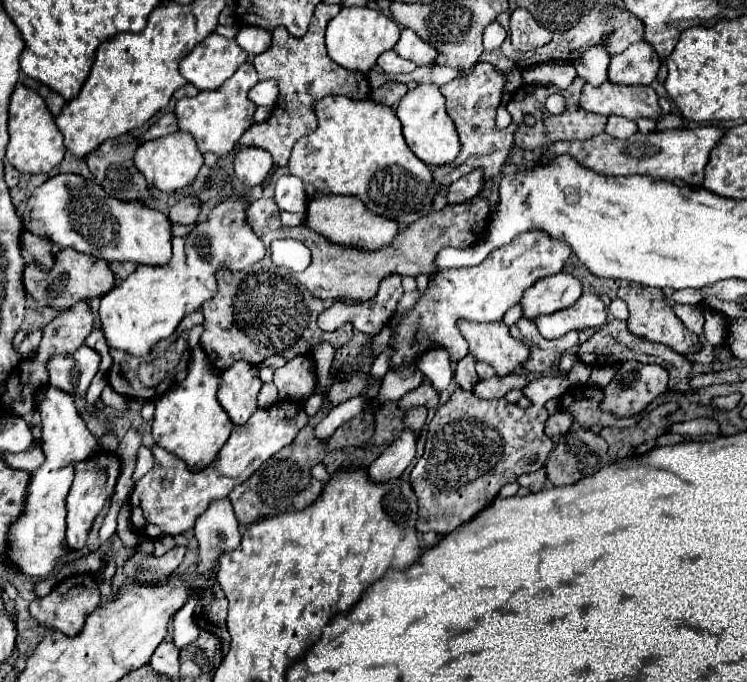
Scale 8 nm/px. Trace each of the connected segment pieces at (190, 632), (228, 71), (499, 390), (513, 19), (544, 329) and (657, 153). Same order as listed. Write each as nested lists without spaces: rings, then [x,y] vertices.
[[[206,587],[194,589],[192,595],[188,597],[186,605],[172,619],[172,629],[174,629],[172,641],[174,641],[174,645],[178,649],[184,649],[192,641],[196,641],[196,637],[200,637],[200,633],[202,633],[202,629],[194,623],[194,609],[196,609],[198,601],[202,601],[202,593],[204,591],[206,591]]]
[[[214,31],[180,61],[180,73],[200,91],[214,91],[246,63],[246,59],[248,53],[234,39],[226,39]]]
[[[512,373],[510,377],[492,377],[488,381],[478,381],[478,385],[474,387],[474,395],[478,399],[498,399],[512,389],[522,389],[526,383],[528,379],[518,373]]]
[[[514,9],[510,15],[510,39],[512,47],[518,51],[527,52],[538,49],[546,43],[550,43],[552,33],[538,25],[534,17],[526,9]]]
[[[582,293],[582,297],[568,309],[556,311],[552,315],[542,315],[534,323],[542,337],[558,339],[572,329],[580,331],[586,327],[602,327],[606,323],[606,307],[596,295]]]
[[[702,125],[694,129],[670,129],[670,131],[652,131],[652,133],[634,133],[630,139],[616,139],[606,133],[600,133],[586,141],[562,141],[554,143],[544,157],[550,159],[554,153],[568,153],[578,163],[594,169],[602,175],[650,175],[658,179],[682,179],[690,187],[702,185],[704,165],[708,163],[710,151],[722,141],[724,129],[716,125]]]

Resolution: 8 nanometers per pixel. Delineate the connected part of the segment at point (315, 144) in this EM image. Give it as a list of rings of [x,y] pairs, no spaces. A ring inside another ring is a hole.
[[[326,96],[314,103],[314,113],[318,119],[318,129],[302,139],[292,149],[288,171],[300,177],[306,185],[310,199],[322,195],[354,195],[372,213],[398,221],[400,225],[410,225],[432,211],[432,199],[436,195],[432,171],[424,165],[406,145],[402,135],[402,125],[396,111],[386,105],[376,105],[370,99],[353,100],[346,96]]]

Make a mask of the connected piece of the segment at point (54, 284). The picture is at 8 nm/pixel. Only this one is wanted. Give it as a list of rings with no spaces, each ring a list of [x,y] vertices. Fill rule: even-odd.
[[[62,249],[56,255],[56,265],[48,273],[38,269],[34,263],[26,265],[24,269],[24,287],[28,295],[32,295],[32,299],[38,303],[40,309],[54,307],[58,311],[66,311],[74,307],[78,301],[90,301],[94,297],[106,295],[114,285],[116,285],[116,279],[108,267],[108,261],[88,257],[86,253],[80,253],[74,249]]]

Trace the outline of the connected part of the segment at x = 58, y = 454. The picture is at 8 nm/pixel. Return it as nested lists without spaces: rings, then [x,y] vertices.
[[[48,385],[42,389],[38,399],[38,411],[42,415],[42,441],[40,447],[46,455],[42,467],[32,473],[32,481],[28,485],[26,495],[26,509],[22,517],[10,527],[10,553],[8,557],[12,563],[30,577],[52,577],[54,571],[60,567],[62,559],[68,555],[66,545],[66,495],[72,485],[74,465],[78,461],[86,461],[86,457],[94,457],[100,451],[98,439],[88,431],[86,423],[78,415],[72,395]]]

